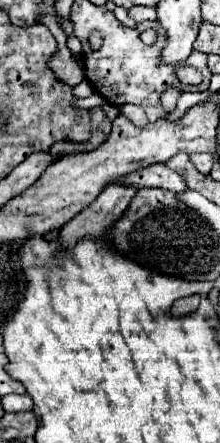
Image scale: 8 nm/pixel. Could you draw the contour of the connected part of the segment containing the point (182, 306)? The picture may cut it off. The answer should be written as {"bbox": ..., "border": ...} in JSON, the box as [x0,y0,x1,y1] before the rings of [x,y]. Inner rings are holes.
{"bbox":[171,294,201,316],"border":[[[193,294],[193,296],[187,296],[187,298],[181,298],[177,300],[173,306],[171,306],[171,316],[185,316],[185,314],[191,314],[197,310],[201,302],[201,296],[199,294]]]}

